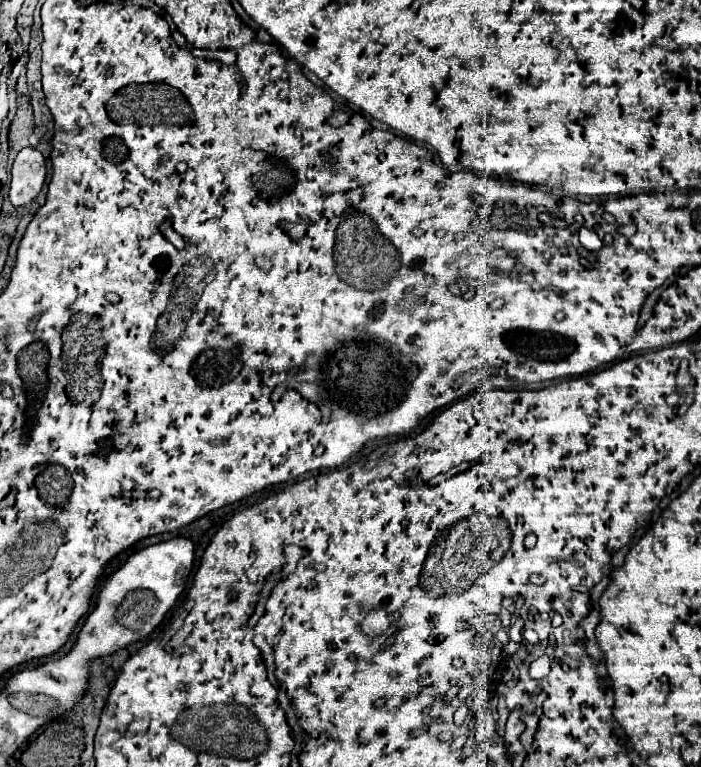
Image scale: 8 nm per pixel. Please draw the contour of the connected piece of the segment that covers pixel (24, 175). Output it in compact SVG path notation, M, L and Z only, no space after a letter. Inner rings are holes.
M22 148L14 158L10 170L10 190L8 198L14 206L24 206L32 202L42 190L46 176L44 156L36 148Z

